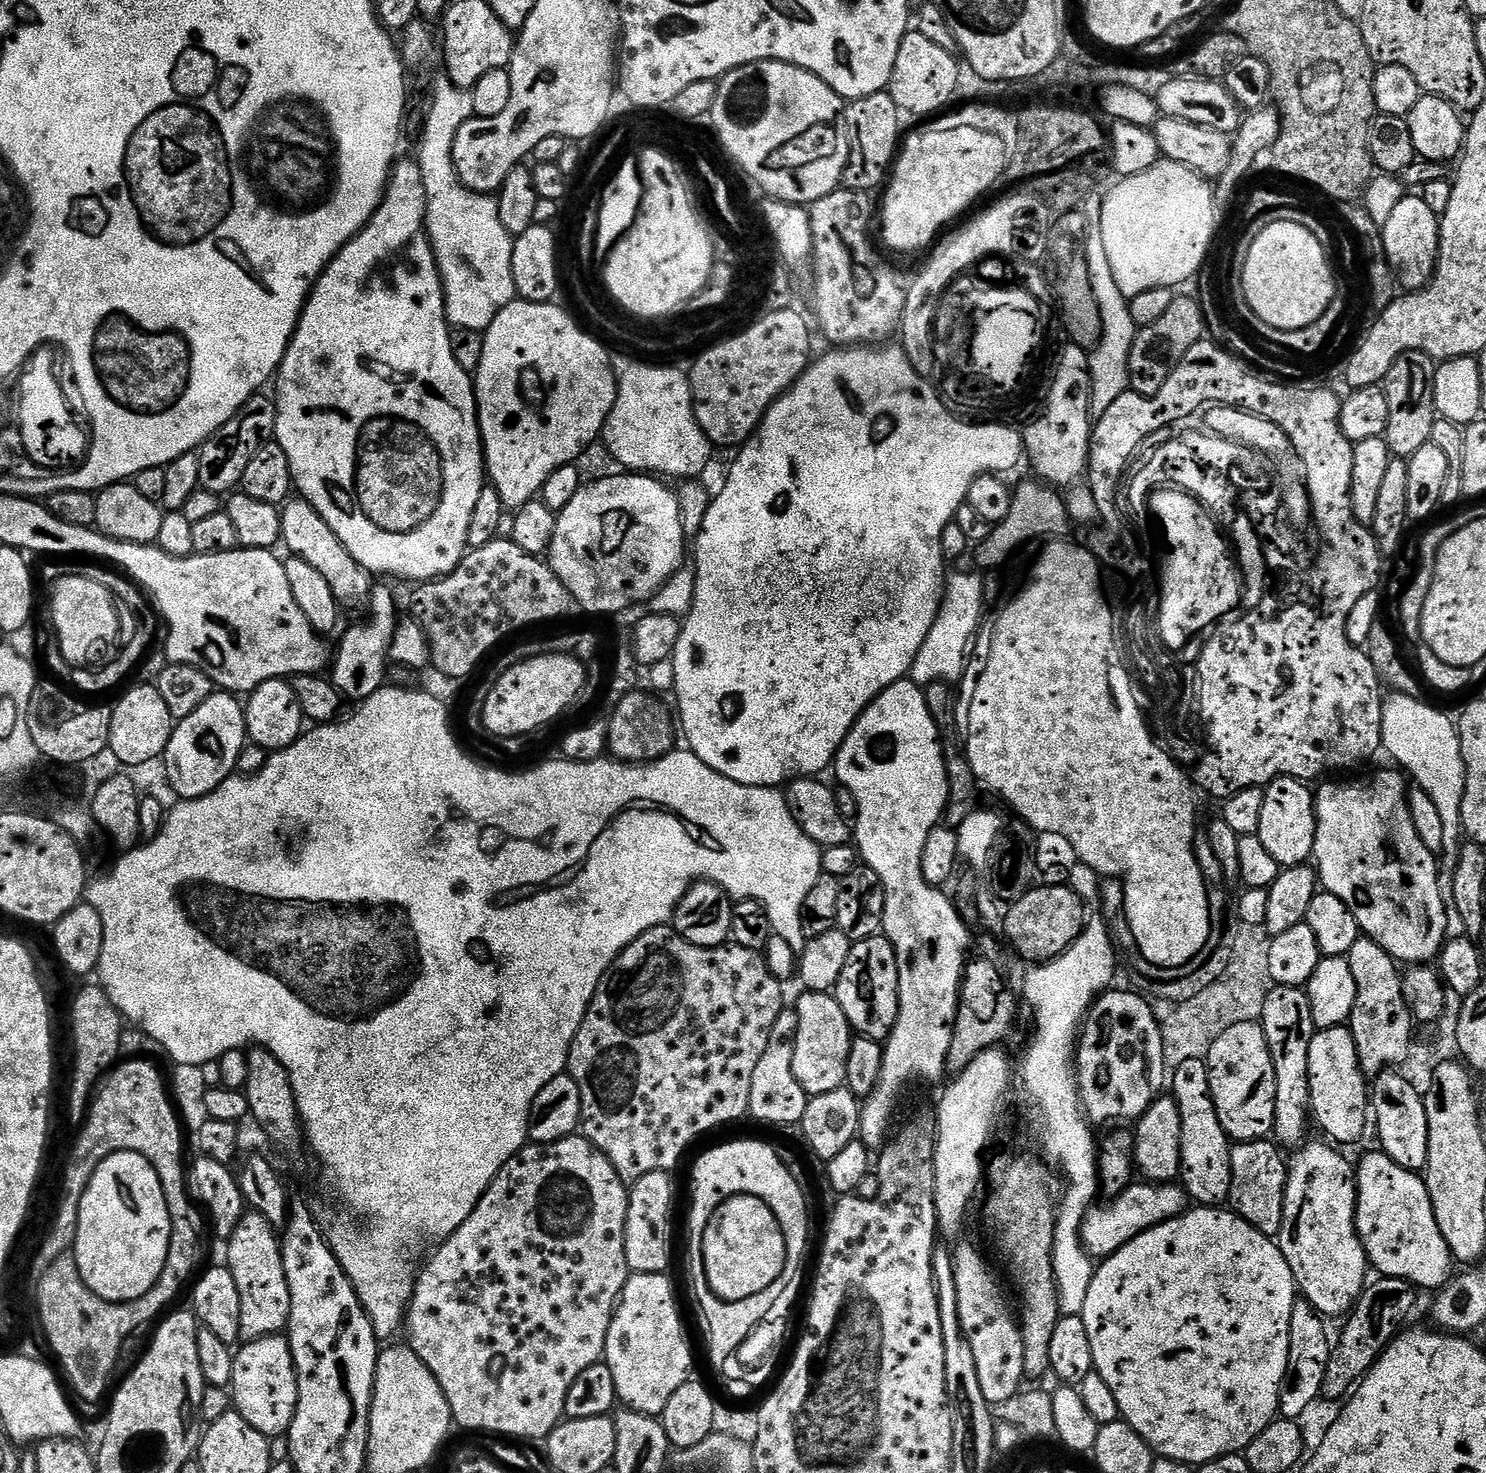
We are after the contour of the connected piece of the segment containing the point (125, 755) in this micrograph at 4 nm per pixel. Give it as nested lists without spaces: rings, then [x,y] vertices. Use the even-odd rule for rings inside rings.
[[[151,683],[132,688],[112,708],[110,722],[110,742],[108,752],[125,769],[139,766],[150,759],[163,757],[172,737],[174,721],[162,694]]]

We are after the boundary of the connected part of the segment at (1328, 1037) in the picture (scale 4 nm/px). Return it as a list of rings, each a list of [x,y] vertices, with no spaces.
[[[1347,1027],[1322,1028],[1312,1037],[1308,1081],[1312,1099],[1310,1112],[1315,1123],[1317,1120],[1329,1136],[1325,1137],[1337,1145],[1362,1139],[1364,1127],[1370,1124],[1370,1084],[1360,1068],[1354,1038]]]

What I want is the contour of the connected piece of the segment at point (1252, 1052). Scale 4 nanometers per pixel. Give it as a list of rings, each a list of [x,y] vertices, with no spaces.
[[[1250,1022],[1230,1026],[1230,1030],[1222,1033],[1214,1042],[1214,1046],[1210,1046],[1206,1063],[1212,1101],[1225,1134],[1236,1142],[1265,1139],[1273,1131],[1276,1122],[1276,1079],[1264,1029],[1259,1023]]]

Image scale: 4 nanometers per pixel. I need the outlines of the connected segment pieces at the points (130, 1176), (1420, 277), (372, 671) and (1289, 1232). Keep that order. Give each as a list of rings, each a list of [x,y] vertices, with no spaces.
[[[118,1151],[110,1154],[94,1170],[86,1194],[82,1194],[74,1255],[76,1265],[90,1290],[111,1304],[128,1304],[142,1298],[162,1279],[168,1268],[172,1241],[172,1212],[154,1166],[140,1152]]]
[[[1405,194],[1402,202],[1398,202],[1398,206],[1394,206],[1390,219],[1382,225],[1382,231],[1385,254],[1391,264],[1392,271],[1398,274],[1399,283],[1403,287],[1405,284],[1408,287],[1405,289],[1408,290],[1419,290],[1425,287],[1436,273],[1436,259],[1440,253],[1440,216],[1437,212],[1430,210],[1430,206],[1426,206],[1423,195]]]
[[[373,587],[370,595],[370,603],[367,605],[368,620],[364,620],[361,624],[356,624],[344,637],[340,640],[340,645],[334,648],[334,659],[330,664],[330,679],[332,685],[339,690],[341,697],[348,696],[355,702],[363,702],[366,698],[370,698],[370,694],[374,694],[380,688],[385,687],[386,680],[384,675],[390,669],[390,661],[388,659],[388,647],[394,638],[394,630],[398,623],[398,615],[396,616],[396,596],[388,588]]]
[[[1305,1143],[1295,1153],[1297,1156],[1287,1161],[1288,1184],[1284,1187],[1278,1243],[1294,1274],[1299,1295],[1321,1317],[1343,1317],[1351,1313],[1356,1299],[1364,1291],[1370,1265],[1360,1237],[1356,1235],[1356,1169],[1353,1161],[1335,1152],[1340,1150],[1331,1143],[1323,1143]]]

